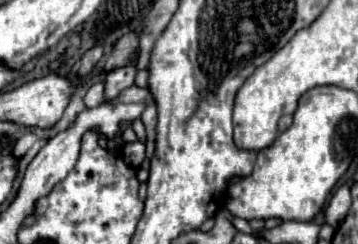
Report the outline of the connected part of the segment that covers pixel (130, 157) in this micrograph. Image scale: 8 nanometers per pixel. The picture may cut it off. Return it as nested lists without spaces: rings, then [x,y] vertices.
[[[136,140],[136,142],[130,142],[130,144],[124,144],[122,148],[122,158],[128,166],[132,168],[140,168],[140,164],[144,162],[146,158],[146,144]]]

